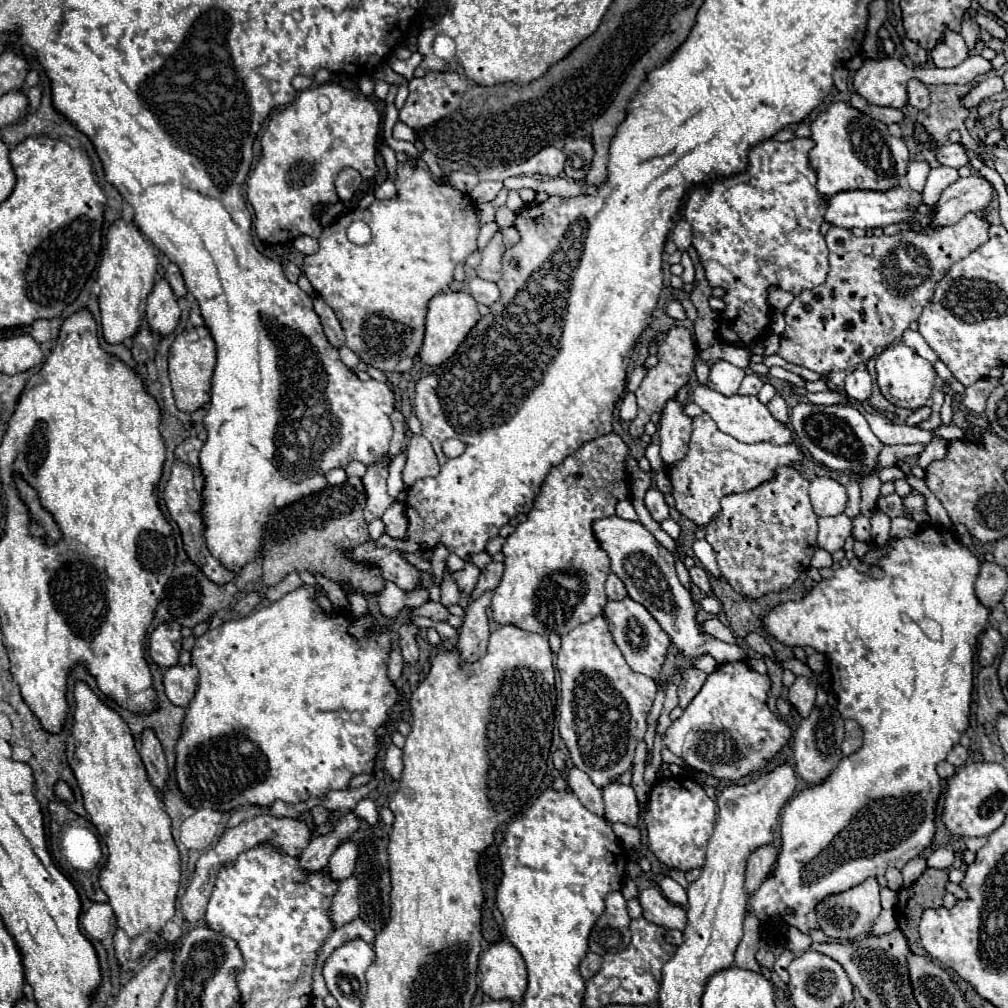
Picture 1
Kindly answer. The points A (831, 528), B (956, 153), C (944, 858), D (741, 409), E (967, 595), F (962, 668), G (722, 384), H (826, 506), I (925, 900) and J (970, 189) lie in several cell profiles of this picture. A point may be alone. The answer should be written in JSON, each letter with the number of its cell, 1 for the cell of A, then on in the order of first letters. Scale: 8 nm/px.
{"A":1,"B":2,"C":3,"D":4,"E":5,"F":5,"G":6,"H":7,"I":8,"J":9}

